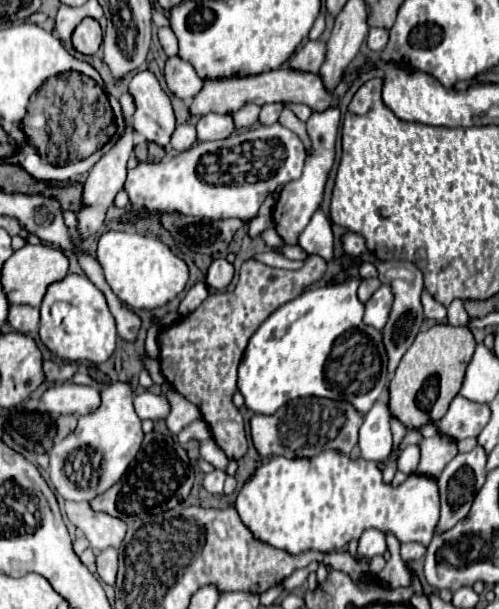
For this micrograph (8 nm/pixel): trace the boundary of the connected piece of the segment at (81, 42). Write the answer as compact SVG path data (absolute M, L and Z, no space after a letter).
M85 17L73 33L73 45L77 51L81 51L85 55L93 55L101 47L101 37L103 37L103 33L101 33L97 19Z

